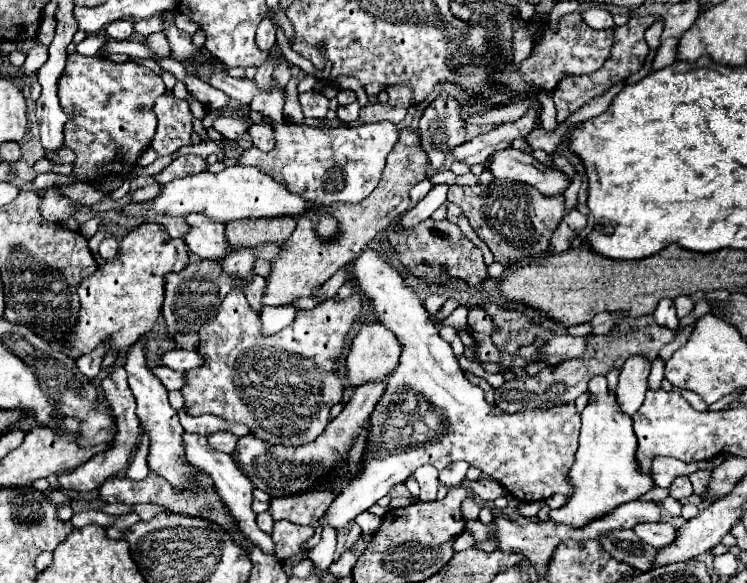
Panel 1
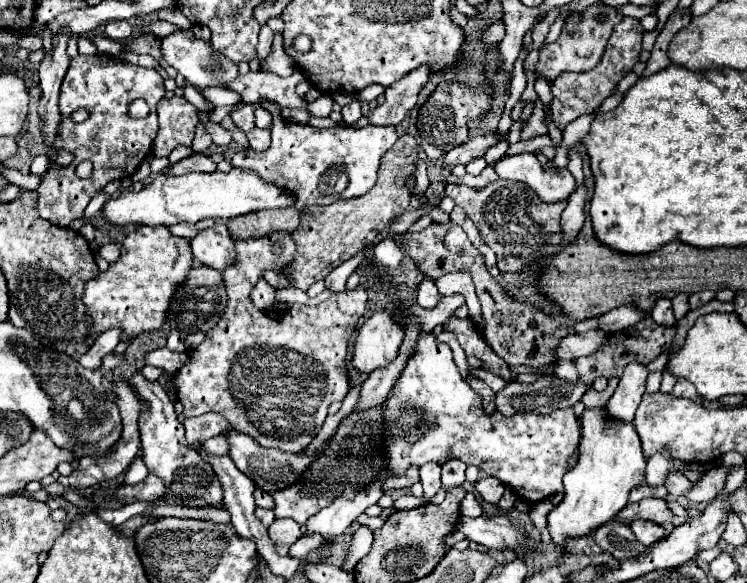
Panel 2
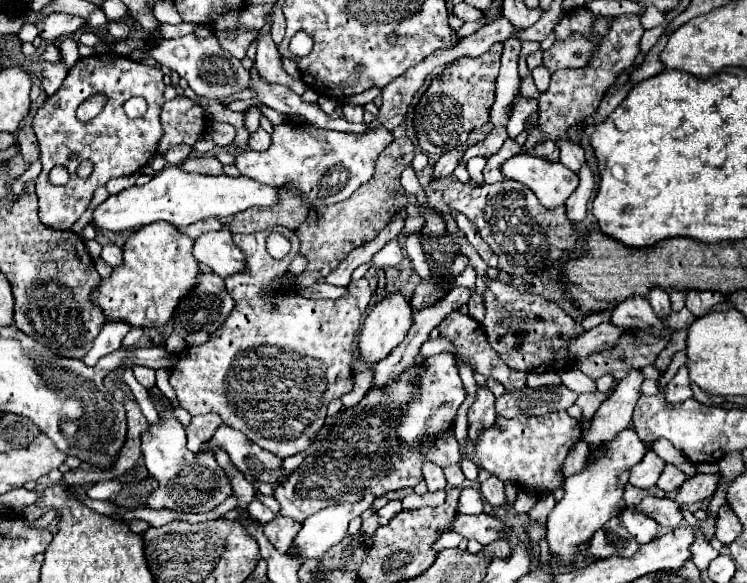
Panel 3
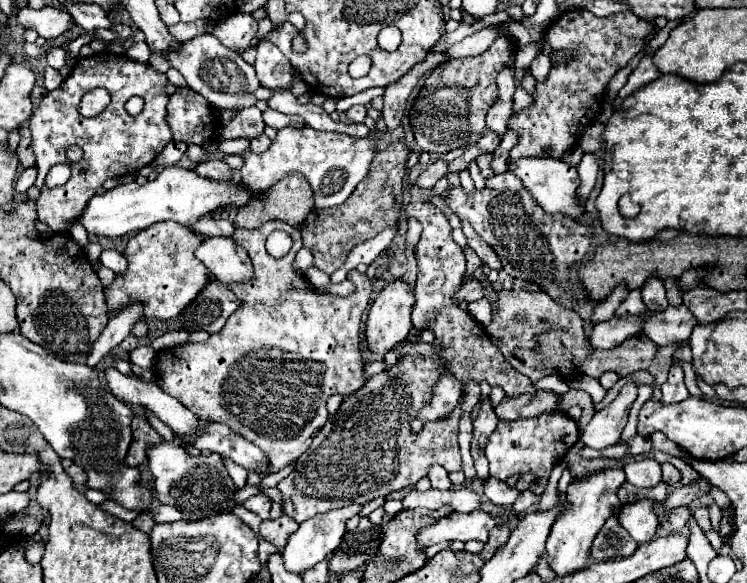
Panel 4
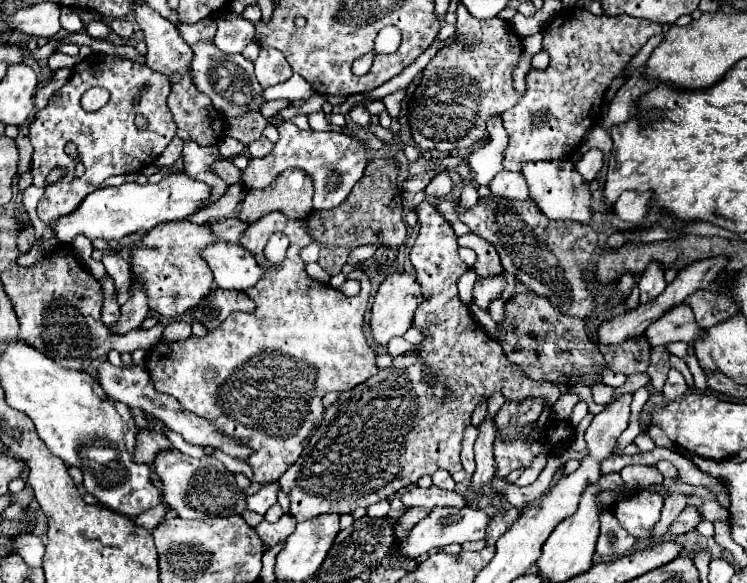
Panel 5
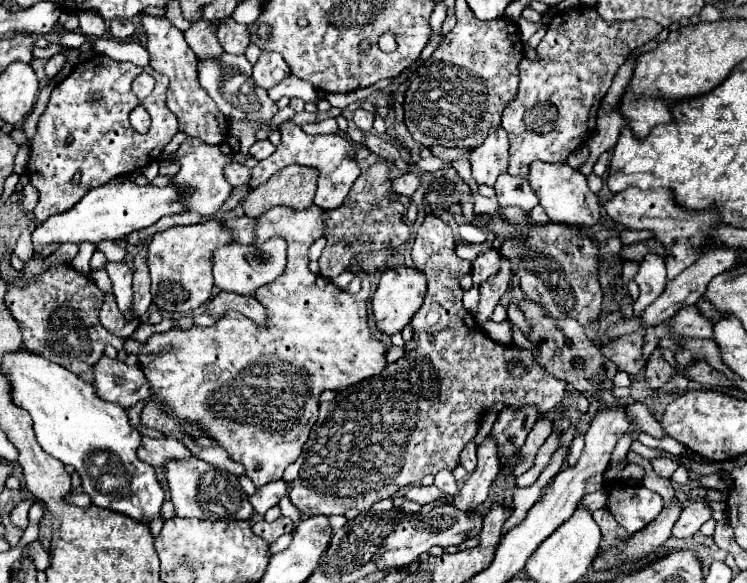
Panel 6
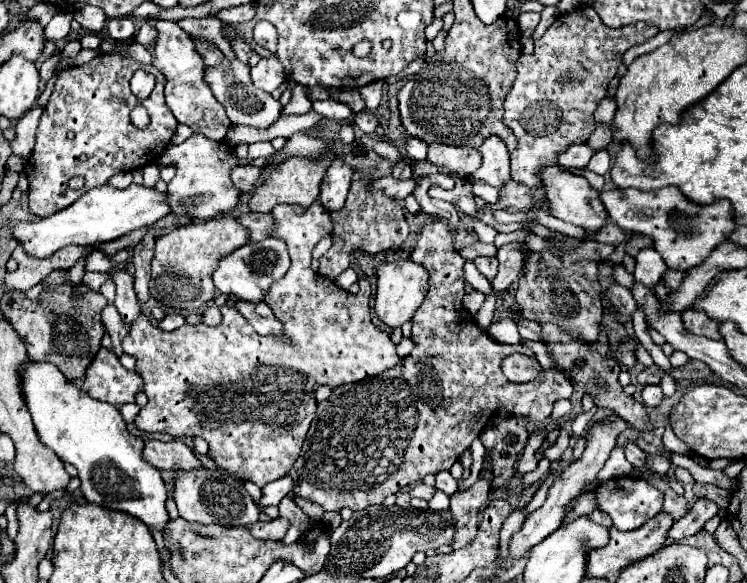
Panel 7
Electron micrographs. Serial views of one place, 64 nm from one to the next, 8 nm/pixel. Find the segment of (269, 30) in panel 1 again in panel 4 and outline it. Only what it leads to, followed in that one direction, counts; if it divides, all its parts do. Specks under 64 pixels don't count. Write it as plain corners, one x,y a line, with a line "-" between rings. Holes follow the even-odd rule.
260,40
256,48
256,76
264,88
292,88
294,72
288,58
268,40

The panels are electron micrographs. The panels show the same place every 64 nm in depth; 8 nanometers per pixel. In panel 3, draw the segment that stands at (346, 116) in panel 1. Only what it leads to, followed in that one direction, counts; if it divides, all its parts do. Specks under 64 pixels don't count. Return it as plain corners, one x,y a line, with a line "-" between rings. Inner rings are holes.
344,104
342,106
342,112
344,112
344,118
348,122
362,122
362,106
356,106
356,104

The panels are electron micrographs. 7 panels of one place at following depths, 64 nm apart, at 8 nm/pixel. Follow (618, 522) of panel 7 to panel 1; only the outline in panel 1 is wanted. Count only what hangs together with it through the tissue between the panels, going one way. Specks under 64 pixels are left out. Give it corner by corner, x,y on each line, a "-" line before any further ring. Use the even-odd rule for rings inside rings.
654,522
654,524
638,524
634,526
634,532
638,534
640,540
644,540
646,544
654,546
654,548
666,548
670,546
676,536
678,536
678,528
672,526
670,522

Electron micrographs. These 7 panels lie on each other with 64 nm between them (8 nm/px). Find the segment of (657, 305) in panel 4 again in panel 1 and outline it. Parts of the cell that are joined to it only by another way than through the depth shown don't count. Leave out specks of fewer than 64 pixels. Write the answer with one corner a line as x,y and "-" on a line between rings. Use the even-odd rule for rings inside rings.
660,300
656,312
654,312
654,320
660,324
660,326
666,326
670,330
678,330
680,322
676,318
676,308
674,308
674,302
672,300

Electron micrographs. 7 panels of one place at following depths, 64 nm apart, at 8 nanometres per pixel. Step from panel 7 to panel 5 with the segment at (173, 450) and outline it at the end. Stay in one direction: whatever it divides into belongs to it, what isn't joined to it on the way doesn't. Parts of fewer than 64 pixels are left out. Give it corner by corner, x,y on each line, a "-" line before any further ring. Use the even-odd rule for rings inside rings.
138,428
136,434
136,448
134,448
134,458
138,464
152,464
154,456
162,450
172,448
170,440
158,432
158,430
148,430
148,428

